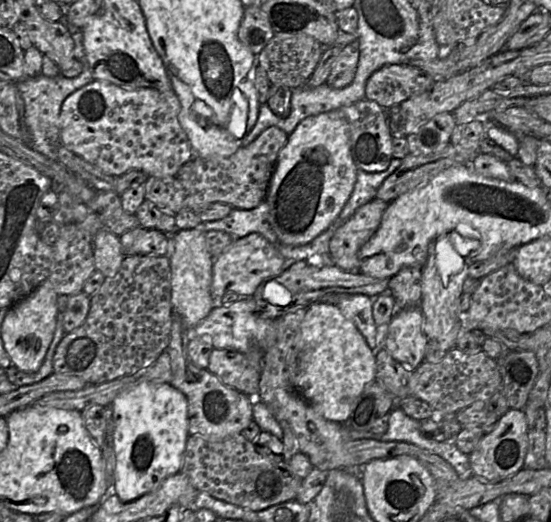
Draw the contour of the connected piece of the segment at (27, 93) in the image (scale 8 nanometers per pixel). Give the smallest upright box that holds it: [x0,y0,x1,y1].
[16,25,95,159]

